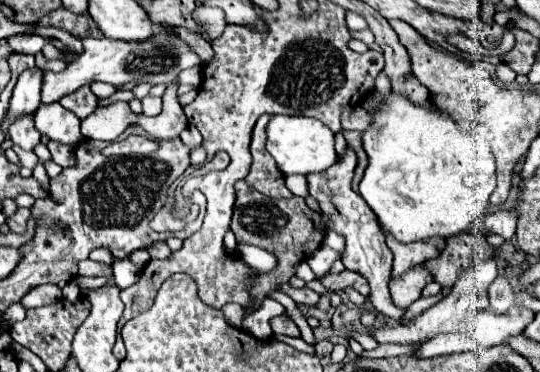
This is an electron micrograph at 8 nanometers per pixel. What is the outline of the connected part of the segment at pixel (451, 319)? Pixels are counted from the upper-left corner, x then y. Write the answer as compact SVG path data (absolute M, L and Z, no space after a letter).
M488 258L480 264L474 264L472 268L464 270L464 274L456 280L452 292L442 298L436 306L432 306L430 310L426 310L422 316L418 316L412 324L404 326L398 324L396 328L376 328L374 338L378 342L398 342L398 344L412 344L412 342L424 342L440 332L458 332L460 330L460 322L468 316L474 314L474 310L484 310L486 308L486 296L488 296L488 286L492 284L492 280L498 276L498 266L496 266L496 258Z

